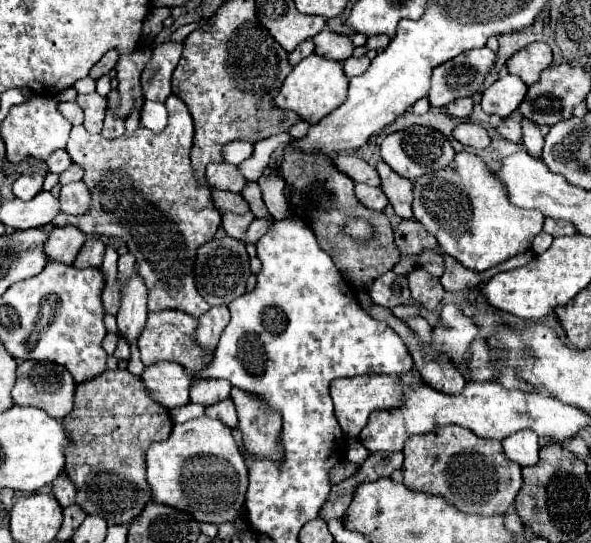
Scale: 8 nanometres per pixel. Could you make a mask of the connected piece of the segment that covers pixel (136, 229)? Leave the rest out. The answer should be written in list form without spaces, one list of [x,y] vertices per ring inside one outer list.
[[[171,94],[165,100],[169,112],[169,124],[161,134],[153,134],[147,128],[137,128],[135,136],[107,140],[101,134],[89,134],[83,126],[73,126],[71,138],[67,142],[67,152],[71,160],[83,168],[91,168],[91,188],[93,188],[93,204],[89,212],[83,216],[55,218],[55,226],[73,224],[85,234],[101,234],[101,236],[117,236],[125,240],[129,252],[137,258],[137,274],[149,290],[149,312],[157,310],[181,310],[191,316],[205,314],[211,306],[199,296],[193,282],[193,260],[195,252],[201,244],[213,240],[221,216],[211,202],[211,190],[207,184],[199,182],[189,162],[189,152],[193,146],[193,118],[181,98]]]

